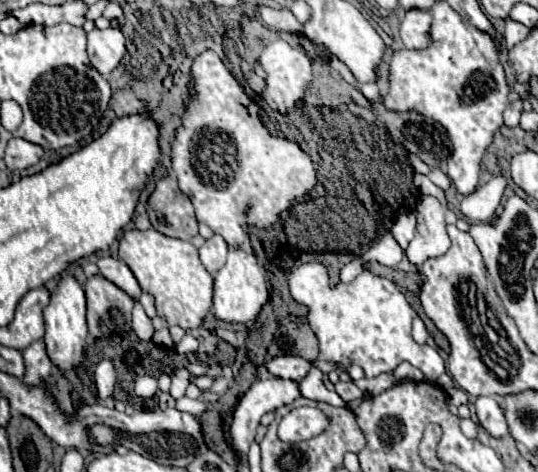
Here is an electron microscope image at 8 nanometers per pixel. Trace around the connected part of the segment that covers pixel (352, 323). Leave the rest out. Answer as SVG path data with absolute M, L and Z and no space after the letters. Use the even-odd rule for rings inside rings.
M362 271L352 283L338 283L320 291L306 289L306 295L294 300L308 308L308 325L320 341L320 355L330 363L358 363L366 377L394 371L398 363L408 361L430 381L444 373L444 359L436 347L420 345L412 337L412 319L416 311L408 305L404 293L390 279Z

